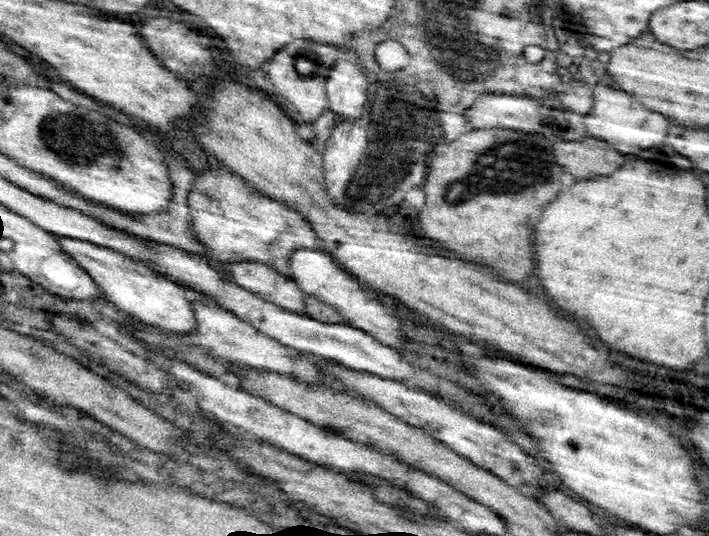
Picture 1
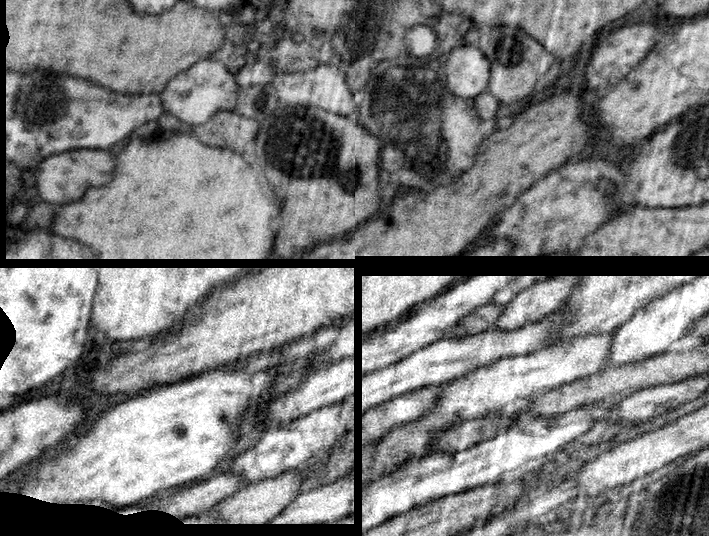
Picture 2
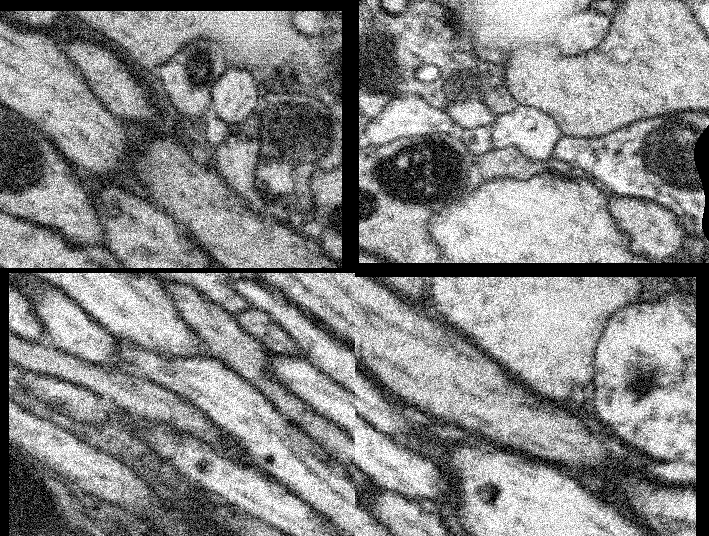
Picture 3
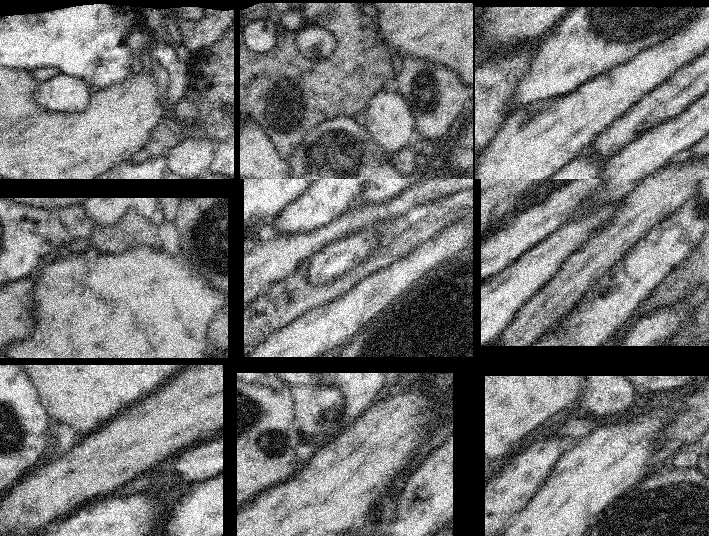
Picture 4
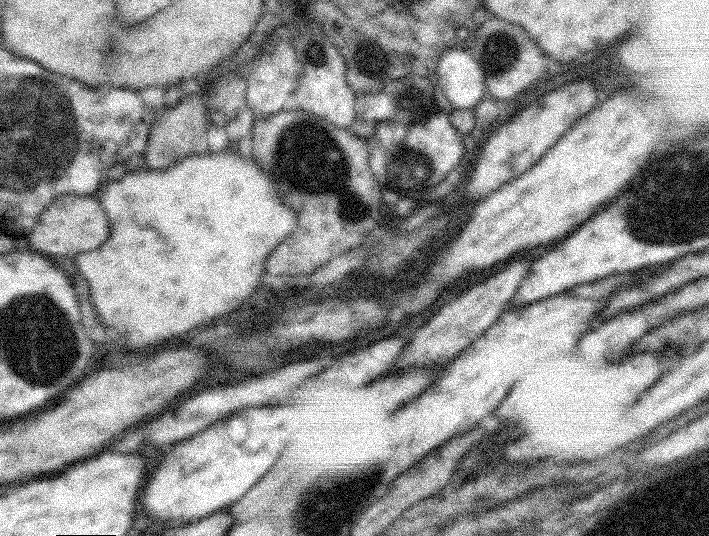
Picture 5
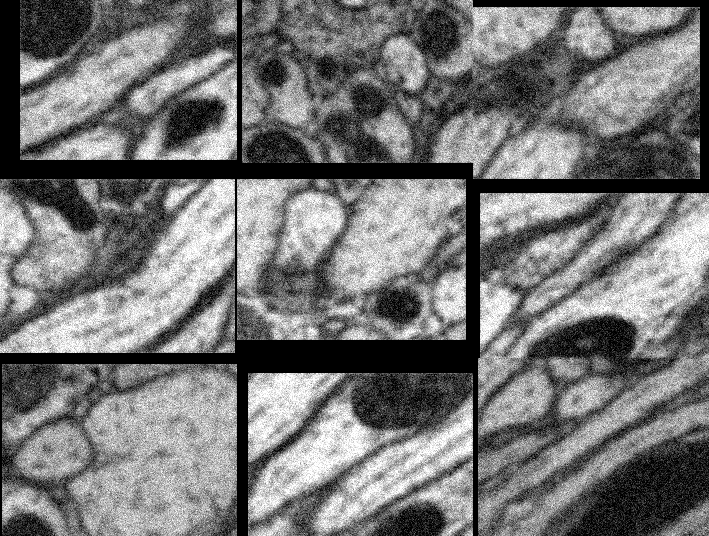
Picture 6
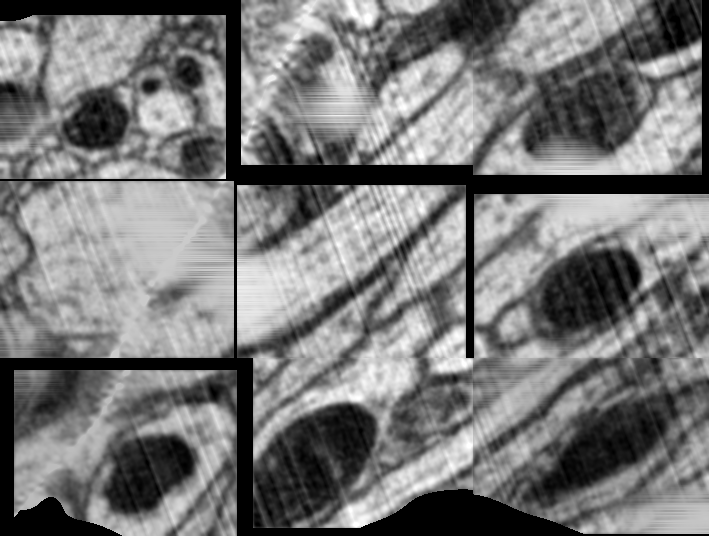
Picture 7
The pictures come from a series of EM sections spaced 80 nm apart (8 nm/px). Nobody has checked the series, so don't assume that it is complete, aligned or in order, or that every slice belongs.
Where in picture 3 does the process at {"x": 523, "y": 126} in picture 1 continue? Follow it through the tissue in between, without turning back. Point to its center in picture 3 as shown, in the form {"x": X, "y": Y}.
{"x": 408, "y": 116}

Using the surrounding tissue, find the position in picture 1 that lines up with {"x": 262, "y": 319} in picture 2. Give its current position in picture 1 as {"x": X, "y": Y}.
{"x": 536, "y": 338}

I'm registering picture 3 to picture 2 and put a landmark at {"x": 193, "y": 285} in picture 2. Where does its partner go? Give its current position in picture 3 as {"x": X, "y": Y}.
{"x": 498, "y": 348}

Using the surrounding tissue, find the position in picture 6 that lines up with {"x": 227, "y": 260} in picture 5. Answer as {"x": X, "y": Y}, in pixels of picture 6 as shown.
{"x": 205, "y": 469}

